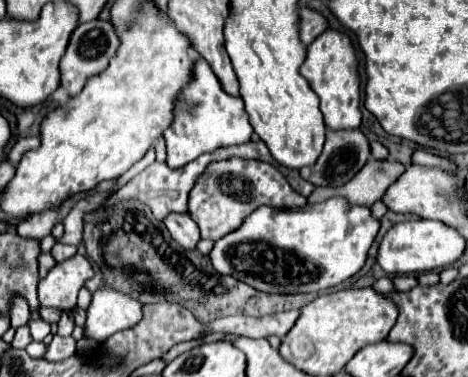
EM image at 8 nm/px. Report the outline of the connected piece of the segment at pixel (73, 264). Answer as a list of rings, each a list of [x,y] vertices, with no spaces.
[[[74,255],[66,261],[56,263],[48,271],[48,275],[38,283],[40,305],[70,311],[76,305],[80,287],[92,275],[94,275],[92,263],[82,255]]]

